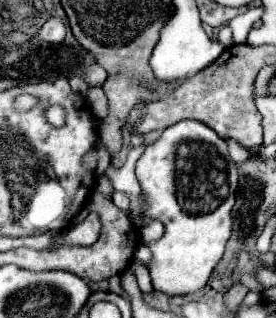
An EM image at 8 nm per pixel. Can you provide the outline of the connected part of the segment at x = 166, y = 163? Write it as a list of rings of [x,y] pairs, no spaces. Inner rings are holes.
[[[182,120],[174,126],[166,128],[162,136],[146,146],[144,154],[136,162],[136,176],[144,192],[146,200],[146,218],[160,220],[164,224],[164,236],[148,248],[152,250],[152,262],[150,262],[150,276],[154,290],[166,292],[166,294],[190,294],[206,286],[214,266],[220,262],[224,254],[224,246],[232,232],[232,218],[230,210],[236,202],[236,186],[238,186],[238,174],[236,164],[232,164],[226,140],[220,138],[212,128],[208,128],[202,122],[194,120]]]

